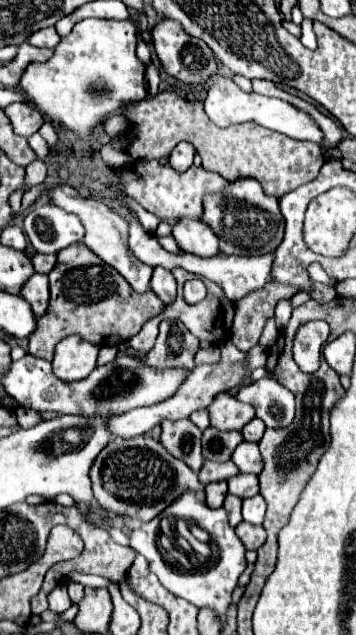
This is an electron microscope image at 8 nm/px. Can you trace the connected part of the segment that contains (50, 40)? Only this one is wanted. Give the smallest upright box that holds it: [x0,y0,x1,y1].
[28,27,60,47]

